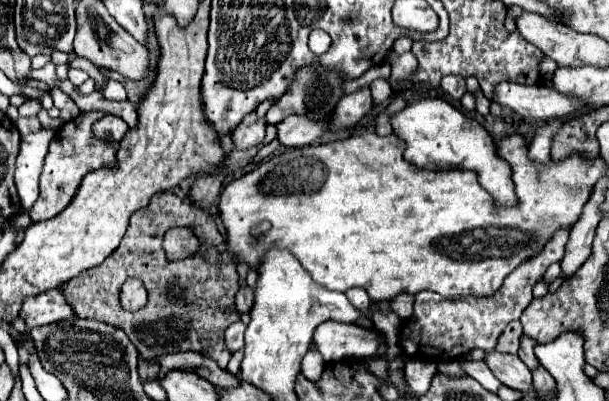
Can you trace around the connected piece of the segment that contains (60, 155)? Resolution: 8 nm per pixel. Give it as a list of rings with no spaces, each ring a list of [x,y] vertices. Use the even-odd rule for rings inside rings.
[[[99,111],[81,113],[77,119],[67,121],[57,131],[53,141],[49,143],[49,153],[45,157],[43,173],[39,179],[39,199],[28,211],[32,222],[45,221],[45,219],[49,219],[49,215],[57,215],[57,211],[61,211],[67,205],[67,201],[73,199],[73,195],[77,191],[77,183],[81,183],[85,173],[93,171],[97,167],[115,163],[115,149],[111,145],[107,145],[105,141],[97,139],[91,131],[91,125],[97,119],[101,119],[101,115],[103,113],[99,113]]]

